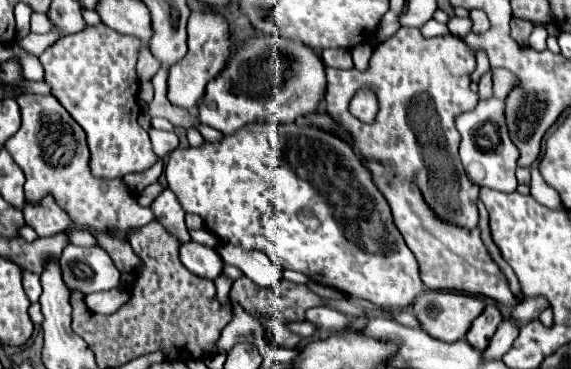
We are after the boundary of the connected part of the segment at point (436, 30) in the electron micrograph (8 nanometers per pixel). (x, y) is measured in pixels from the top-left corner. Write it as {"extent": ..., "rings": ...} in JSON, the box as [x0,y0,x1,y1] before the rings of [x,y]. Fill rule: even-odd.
{"extent":[421,20,449,38],"rings":[[[429,20],[429,22],[425,22],[425,24],[421,26],[421,34],[423,34],[425,38],[433,38],[433,36],[449,34],[449,30],[447,30],[447,26],[443,26],[443,24],[435,22],[435,20]]]}

